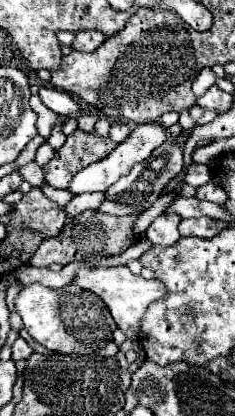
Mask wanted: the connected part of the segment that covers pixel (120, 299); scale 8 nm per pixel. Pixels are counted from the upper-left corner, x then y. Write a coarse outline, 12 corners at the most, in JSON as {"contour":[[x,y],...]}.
{"contour":[[128,267],[80,269],[74,283],[102,297],[128,339],[168,295]]}

